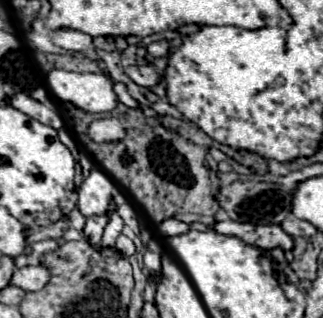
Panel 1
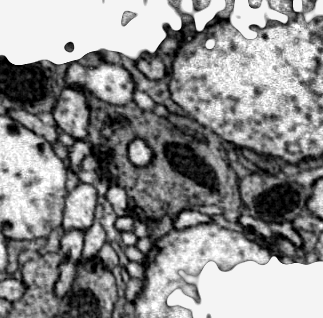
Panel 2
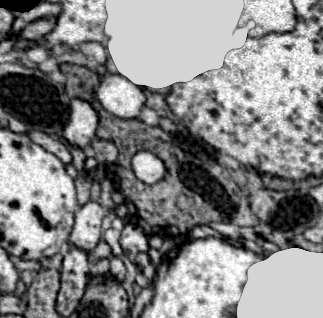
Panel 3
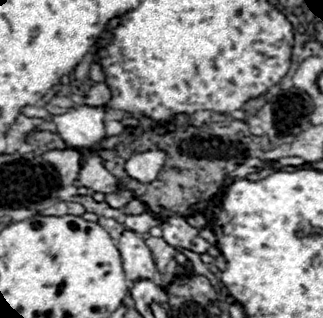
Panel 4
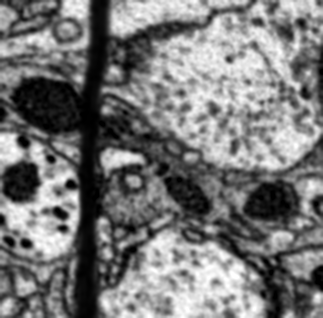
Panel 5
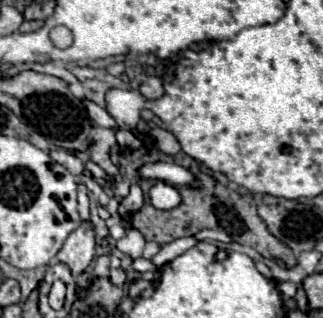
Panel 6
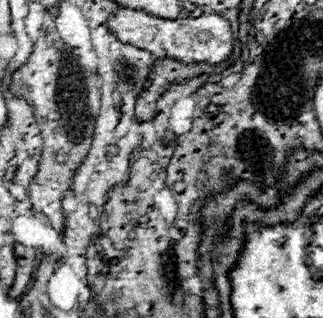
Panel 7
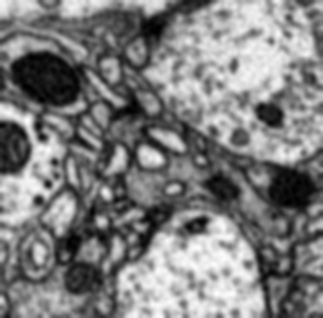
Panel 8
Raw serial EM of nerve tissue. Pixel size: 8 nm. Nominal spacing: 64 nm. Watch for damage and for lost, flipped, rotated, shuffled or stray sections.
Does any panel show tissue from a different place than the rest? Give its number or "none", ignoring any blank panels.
7

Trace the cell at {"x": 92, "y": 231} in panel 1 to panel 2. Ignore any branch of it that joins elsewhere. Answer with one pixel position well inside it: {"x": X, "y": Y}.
{"x": 71, "y": 245}

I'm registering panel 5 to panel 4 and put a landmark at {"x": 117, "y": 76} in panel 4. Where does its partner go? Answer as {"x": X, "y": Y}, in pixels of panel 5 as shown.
{"x": 145, "y": 71}

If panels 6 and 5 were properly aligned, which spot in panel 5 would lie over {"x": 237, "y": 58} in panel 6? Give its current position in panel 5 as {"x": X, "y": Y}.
{"x": 206, "y": 41}

